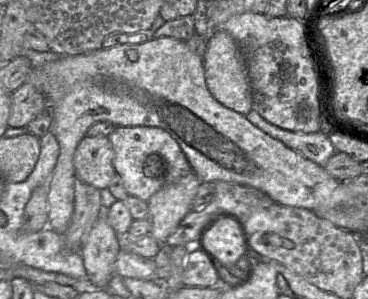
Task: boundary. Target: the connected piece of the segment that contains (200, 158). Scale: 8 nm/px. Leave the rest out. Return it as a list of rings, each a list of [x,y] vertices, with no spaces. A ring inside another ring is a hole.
[[[172,37],[152,38],[141,44],[123,44],[117,45],[108,49],[101,48],[99,50],[87,52],[80,55],[63,56],[60,59],[41,67],[33,68],[30,72],[30,77],[27,82],[31,82],[38,91],[40,91],[47,99],[47,104],[52,107],[53,118],[49,131],[56,137],[60,152],[50,178],[50,187],[48,193],[48,227],[54,230],[59,235],[64,235],[66,232],[71,217],[74,211],[74,182],[75,169],[73,165],[73,157],[75,150],[80,141],[87,135],[88,129],[97,122],[109,121],[116,126],[150,126],[159,127],[167,131],[171,137],[181,147],[187,161],[189,162],[192,171],[200,178],[202,182],[209,181],[224,181],[228,183],[236,183],[241,185],[256,188],[268,195],[275,203],[283,206],[292,206],[305,208],[308,210],[315,209],[331,209],[349,199],[349,189],[346,184],[332,177],[324,167],[305,158],[300,153],[287,147],[281,141],[274,139],[264,133],[262,130],[254,126],[245,115],[242,115],[232,109],[229,109],[219,103],[210,93],[204,74],[204,61],[198,54],[194,53],[186,43],[186,41],[175,39]]]

